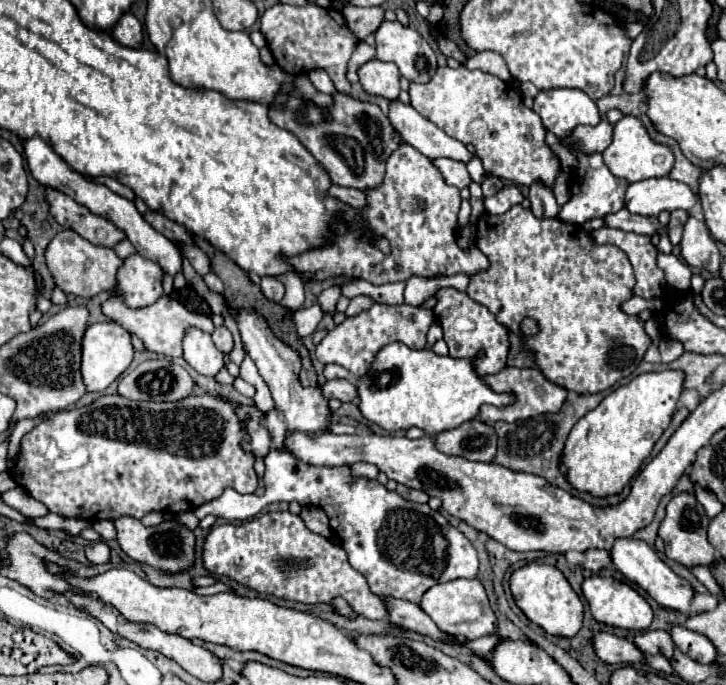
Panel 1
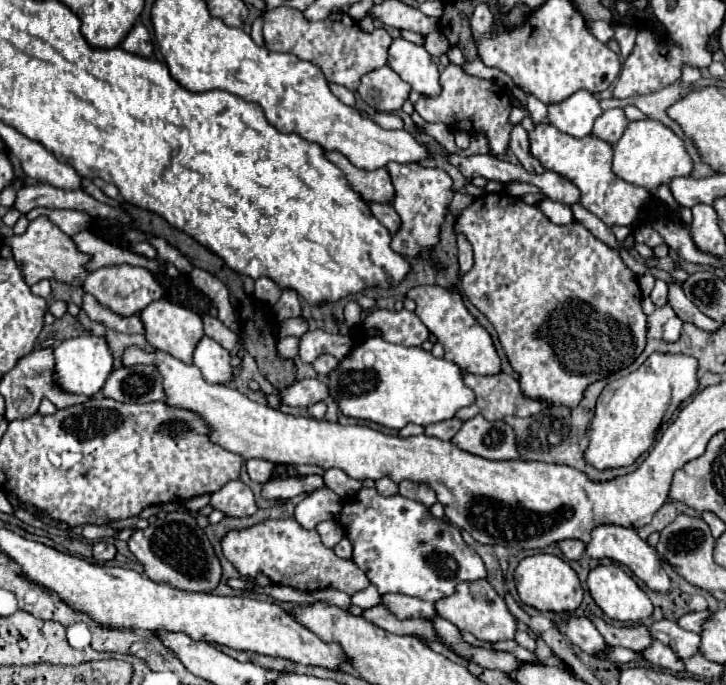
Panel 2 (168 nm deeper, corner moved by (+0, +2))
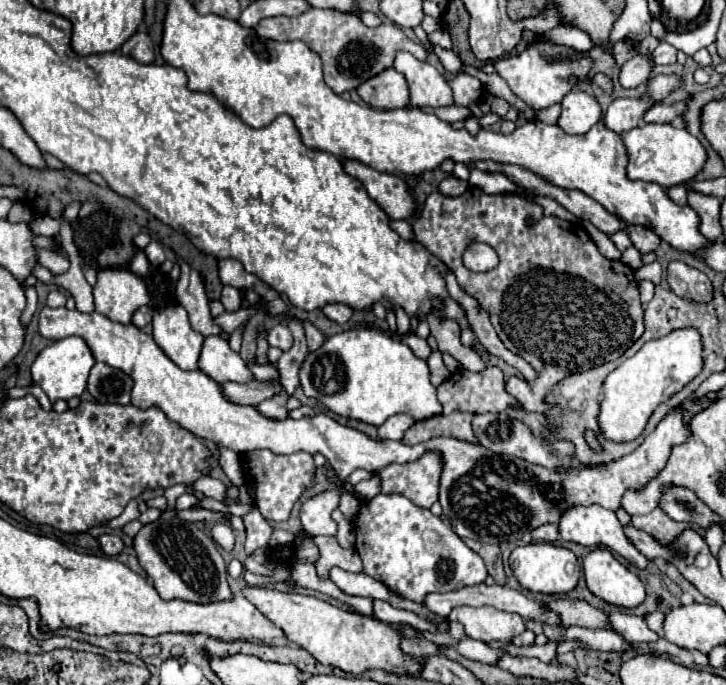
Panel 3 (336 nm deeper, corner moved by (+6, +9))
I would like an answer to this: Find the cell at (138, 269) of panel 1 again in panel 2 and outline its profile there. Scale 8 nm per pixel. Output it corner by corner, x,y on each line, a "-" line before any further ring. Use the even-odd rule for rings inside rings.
122,264
122,266
106,266
106,268
98,268
94,270
86,282
82,284
84,292
96,296
96,300
100,304
104,304
108,310
122,314
122,316
134,316
140,310
144,310
150,302
162,298
162,288
156,282
154,274
148,268
140,268
140,266
130,266
130,264

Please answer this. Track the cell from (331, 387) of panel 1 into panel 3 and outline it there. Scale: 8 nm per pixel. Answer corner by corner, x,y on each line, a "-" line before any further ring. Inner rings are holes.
252,381
252,383
222,383
220,385
224,397
232,403
240,405
256,405
268,397
272,397
276,391
282,391
280,383
270,381

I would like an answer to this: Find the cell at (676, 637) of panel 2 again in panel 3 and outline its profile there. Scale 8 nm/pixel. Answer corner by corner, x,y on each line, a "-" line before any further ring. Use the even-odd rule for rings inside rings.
620,611
606,613
606,617
608,617
608,623
610,623
610,629
632,645
642,643
642,641
656,641
658,639
658,635
654,631
648,631
648,627
644,623
644,617
628,615
628,613
620,613

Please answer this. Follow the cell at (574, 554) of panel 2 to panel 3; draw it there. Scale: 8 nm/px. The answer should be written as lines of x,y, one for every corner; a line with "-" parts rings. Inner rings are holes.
550,523
536,527
530,535
532,535
532,539
534,539
534,541
556,541
556,539
558,539
556,525
550,525

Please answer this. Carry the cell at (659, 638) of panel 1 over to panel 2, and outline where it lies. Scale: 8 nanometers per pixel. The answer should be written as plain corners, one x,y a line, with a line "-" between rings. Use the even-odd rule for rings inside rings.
590,618
596,626
598,632
606,638
606,642
610,646
624,646
624,648
632,648
632,650
646,650
654,638
650,634
650,628
644,624
638,626
612,626
608,622
604,622
602,618

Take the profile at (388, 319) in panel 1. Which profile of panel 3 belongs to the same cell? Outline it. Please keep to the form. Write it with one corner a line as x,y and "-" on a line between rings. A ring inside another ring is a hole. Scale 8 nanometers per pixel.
280,323
280,325
274,325
268,329
266,341
270,347
278,347
282,351
288,351
292,347
292,333
284,323

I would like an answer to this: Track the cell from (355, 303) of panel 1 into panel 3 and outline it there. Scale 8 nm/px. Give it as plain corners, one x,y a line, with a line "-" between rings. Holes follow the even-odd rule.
342,303
324,305
322,311
324,311
324,315
326,315
328,319
332,319
332,321
336,321
336,323
340,323
340,325
344,325
344,323
352,317
352,309
346,307
346,305
342,305

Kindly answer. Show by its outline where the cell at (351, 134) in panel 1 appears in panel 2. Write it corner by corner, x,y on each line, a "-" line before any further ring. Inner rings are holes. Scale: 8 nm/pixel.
326,152
326,158
344,172
344,178
350,184
350,188
358,192
364,200
386,202
386,204
392,200
394,186
390,182
390,174
386,168
364,170
354,166
344,154
338,152

